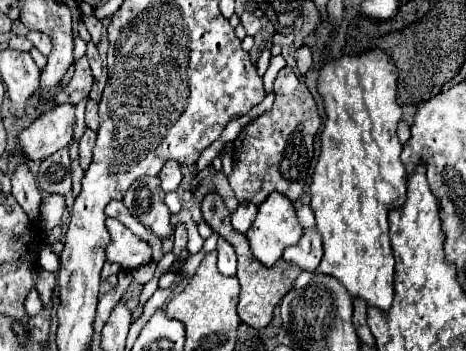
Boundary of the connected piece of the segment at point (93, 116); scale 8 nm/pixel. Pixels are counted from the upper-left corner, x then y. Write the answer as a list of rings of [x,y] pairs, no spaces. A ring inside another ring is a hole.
[[[89,100],[87,102],[87,112],[85,112],[85,122],[87,122],[87,128],[91,130],[97,130],[99,128],[99,112],[97,112],[99,104],[95,100]]]

